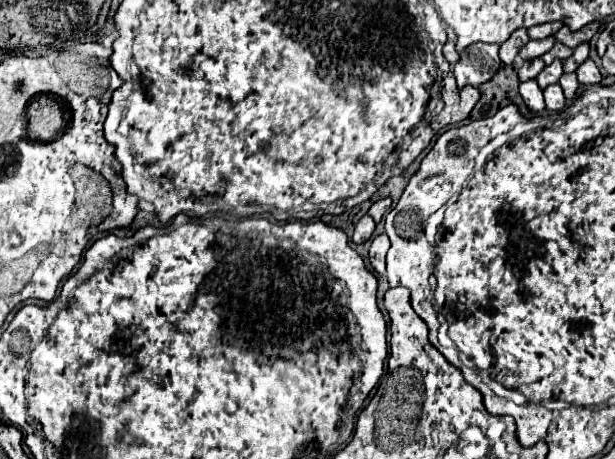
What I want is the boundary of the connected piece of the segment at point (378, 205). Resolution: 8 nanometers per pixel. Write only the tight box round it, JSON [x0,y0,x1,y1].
[368,198,392,222]

